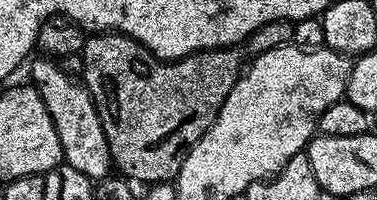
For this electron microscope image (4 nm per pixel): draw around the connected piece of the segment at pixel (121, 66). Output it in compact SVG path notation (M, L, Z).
M101 31L96 34L86 36L85 45L81 48L80 56L83 67L83 84L93 96L93 108L95 115L99 119L99 123L103 127L103 135L107 139L107 147L109 154L113 160L116 172L120 176L128 179L130 182L145 181L144 183L169 183L179 175L179 171L183 167L183 159L189 154L189 149L195 143L199 143L199 139L203 139L203 135L215 123L215 119L219 115L219 111L223 107L223 103L227 99L227 95L231 91L231 87L238 79L242 72L240 48L230 47L227 49L202 49L198 53L192 53L186 57L179 57L175 61L160 61L151 51L147 51L147 47L140 41L124 37L122 33L110 33Z

